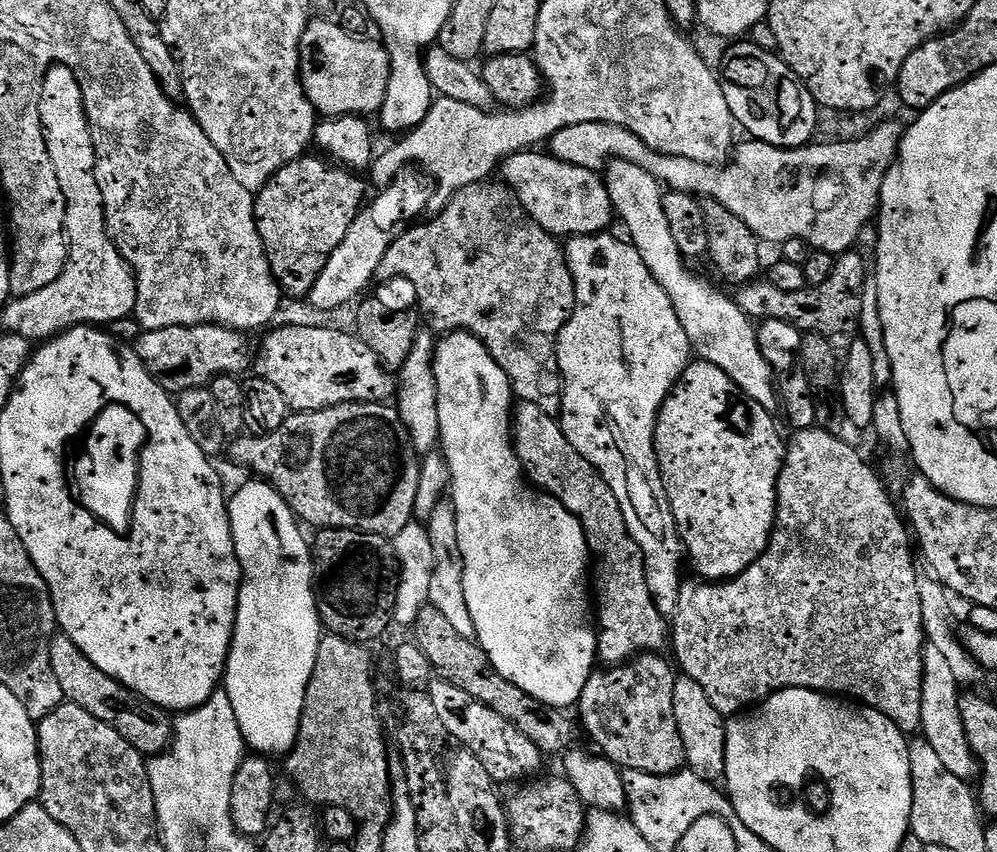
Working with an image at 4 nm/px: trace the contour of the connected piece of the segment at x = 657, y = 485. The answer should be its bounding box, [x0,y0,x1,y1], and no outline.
[556,235,694,618]

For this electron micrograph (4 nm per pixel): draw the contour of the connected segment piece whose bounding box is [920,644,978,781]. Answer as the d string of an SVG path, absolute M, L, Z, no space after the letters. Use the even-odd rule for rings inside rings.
M928 644L924 649L924 681L922 682L922 729L923 739L934 746L938 753L938 759L954 774L954 778L962 778L971 781L977 775L978 765L976 755L972 753L972 747L968 744L966 730L962 726L960 717L960 697L962 685L954 678L950 666L946 662L938 646Z

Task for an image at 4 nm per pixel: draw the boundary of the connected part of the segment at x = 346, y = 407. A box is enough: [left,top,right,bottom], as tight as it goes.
[230,402,422,538]

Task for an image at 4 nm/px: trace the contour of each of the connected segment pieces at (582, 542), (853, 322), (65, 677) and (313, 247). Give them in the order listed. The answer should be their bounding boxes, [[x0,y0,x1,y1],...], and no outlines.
[[434,332,598,710],[735,250,870,338],[50,634,174,758],[254,154,366,297]]

